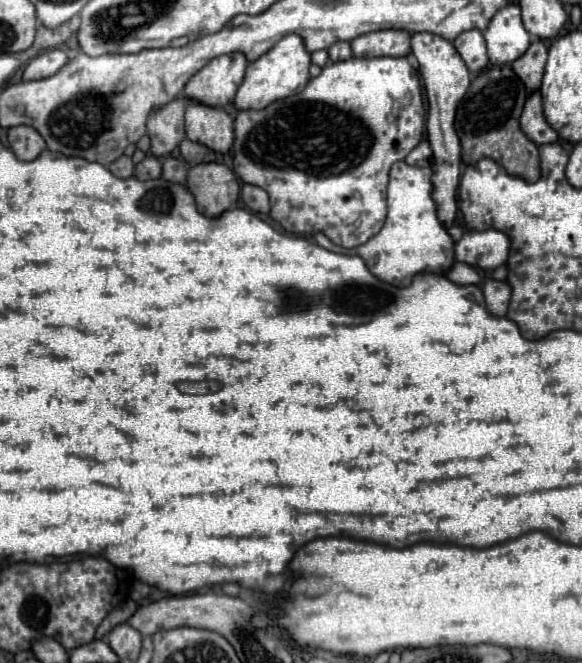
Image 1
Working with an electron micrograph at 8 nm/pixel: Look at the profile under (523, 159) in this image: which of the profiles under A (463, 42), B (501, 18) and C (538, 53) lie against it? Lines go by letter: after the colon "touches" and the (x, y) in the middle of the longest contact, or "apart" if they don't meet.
A: touches (482, 71)
B: touches (499, 64)
C: touches (519, 78)

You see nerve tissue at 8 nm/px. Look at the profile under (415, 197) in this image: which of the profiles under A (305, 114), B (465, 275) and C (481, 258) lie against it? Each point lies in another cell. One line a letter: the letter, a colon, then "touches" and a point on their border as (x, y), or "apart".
A: touches (382, 225)
B: touches (449, 268)
C: touches (453, 252)

